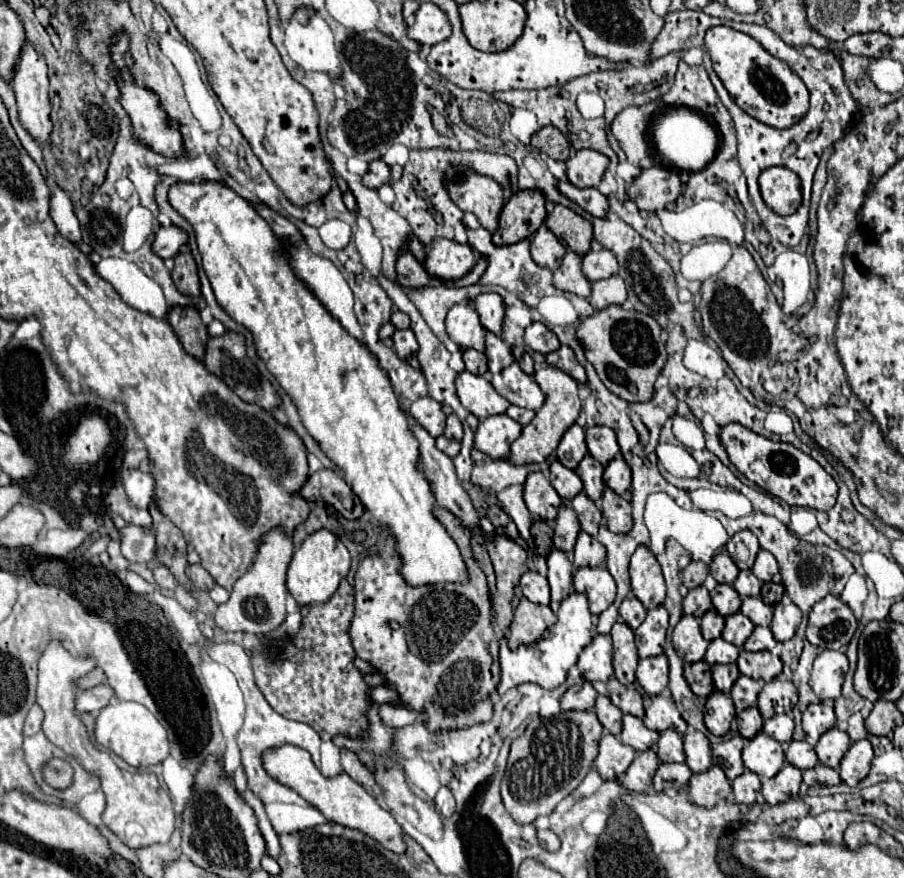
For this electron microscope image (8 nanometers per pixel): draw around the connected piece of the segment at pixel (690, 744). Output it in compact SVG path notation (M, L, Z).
M690 731L684 735L684 753L686 765L692 769L692 773L702 773L712 765L710 741L702 731Z

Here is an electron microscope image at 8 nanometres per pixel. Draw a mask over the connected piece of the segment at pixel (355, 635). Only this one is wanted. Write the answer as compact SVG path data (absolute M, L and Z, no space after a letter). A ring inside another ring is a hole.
M436 509L436 517L448 529L452 539L460 545L464 561L470 571L470 581L464 585L448 583L448 585L424 585L420 589L408 589L404 579L400 577L400 561L396 561L396 551L392 549L392 539L388 539L382 553L368 555L360 561L356 571L356 611L350 627L350 639L354 651L360 659L376 665L380 673L386 675L388 687L396 689L410 709L420 709L424 713L422 721L428 723L428 729L456 729L464 725L474 725L476 721L488 721L492 717L492 701L490 693L496 691L498 685L498 641L506 637L508 625L512 621L512 595L516 581L528 571L526 551L516 545L512 539L496 537L484 539L488 541L488 553L492 553L492 565L496 569L496 593L494 601L488 599L488 583L484 581L484 573L480 573L476 561L472 561L472 553L468 553L468 537L460 533L460 525L456 525L456 517L452 513L444 513L444 509ZM490 607L496 609L496 619L490 617ZM388 621L394 621L398 627L388 627Z

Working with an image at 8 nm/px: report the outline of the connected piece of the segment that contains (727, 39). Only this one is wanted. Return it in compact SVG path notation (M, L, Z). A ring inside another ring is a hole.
M712 27L706 31L706 49L710 53L714 71L728 89L730 97L750 117L776 129L788 129L806 115L808 89L802 79L792 73L784 61L772 57L752 37L730 27Z

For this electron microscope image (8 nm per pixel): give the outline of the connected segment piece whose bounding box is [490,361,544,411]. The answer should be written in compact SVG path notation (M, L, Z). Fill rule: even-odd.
M516 361L500 373L494 373L490 383L512 405L534 411L538 411L540 405L544 405L544 393L540 391L536 381L530 375L526 375L520 369L520 365L516 365Z

